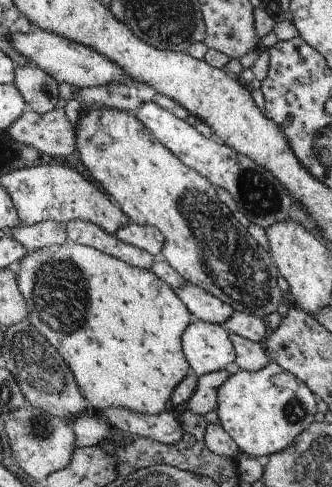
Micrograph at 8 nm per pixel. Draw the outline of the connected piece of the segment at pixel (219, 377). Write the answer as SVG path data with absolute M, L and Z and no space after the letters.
M227 370L210 372L199 377L195 392L184 409L192 410L203 416L208 412L217 411L218 390L229 377Z

